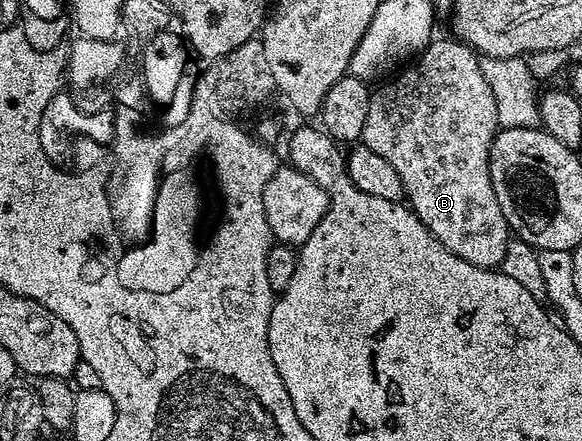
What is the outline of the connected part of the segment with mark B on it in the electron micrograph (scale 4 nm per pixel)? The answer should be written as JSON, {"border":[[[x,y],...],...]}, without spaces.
{"border":[[[450,37],[451,39],[439,38],[432,38],[429,46],[421,52],[418,58],[406,69],[403,69],[408,69],[408,71],[400,70],[394,76],[396,79],[392,83],[387,83],[384,87],[379,88],[376,86],[372,90],[371,100],[369,101],[369,117],[365,117],[365,129],[363,130],[361,143],[368,150],[383,157],[385,161],[389,161],[390,165],[393,165],[397,175],[403,182],[402,190],[405,192],[406,202],[411,210],[415,212],[415,216],[423,222],[425,229],[429,229],[429,233],[433,233],[433,237],[437,237],[437,241],[441,241],[441,245],[445,245],[445,249],[449,249],[451,253],[465,261],[469,261],[473,265],[495,269],[500,266],[502,259],[505,257],[506,247],[509,242],[509,228],[505,221],[505,213],[501,213],[501,205],[497,205],[497,193],[493,193],[493,185],[491,184],[491,146],[497,132],[500,130],[497,117],[497,102],[494,101],[489,82],[486,81],[485,74],[482,73],[481,59],[475,48],[468,47],[466,43],[455,37]]]}

